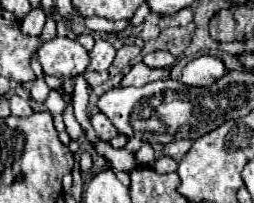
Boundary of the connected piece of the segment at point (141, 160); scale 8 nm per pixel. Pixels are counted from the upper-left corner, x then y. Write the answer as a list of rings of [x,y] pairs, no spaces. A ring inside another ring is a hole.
[[[143,142],[135,158],[137,166],[142,167],[152,167],[156,160],[154,150],[147,142]]]

